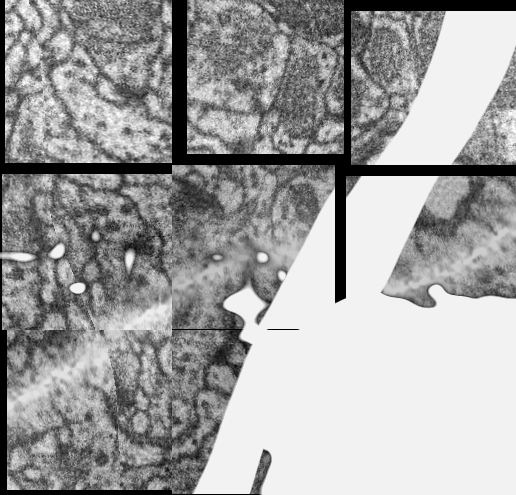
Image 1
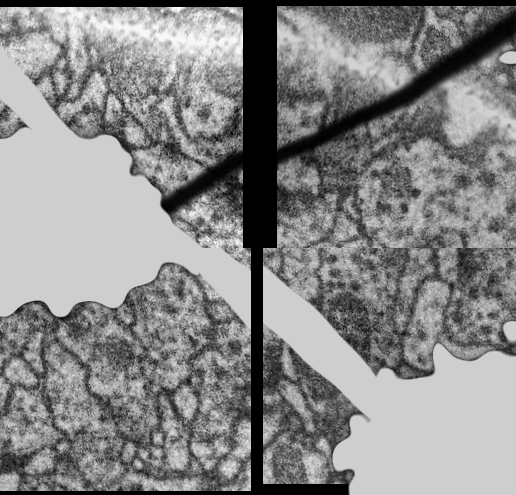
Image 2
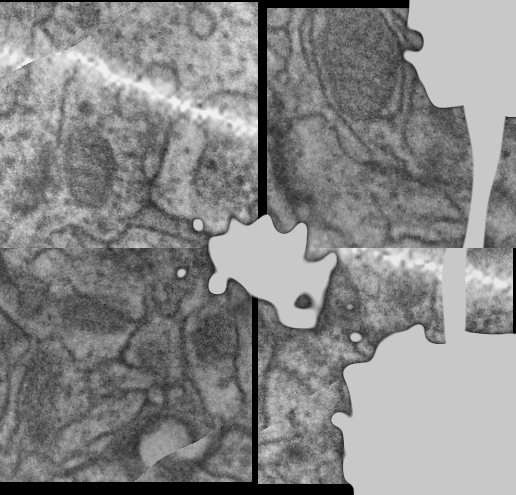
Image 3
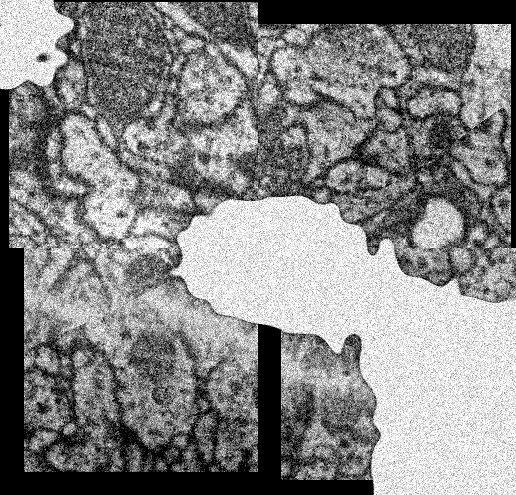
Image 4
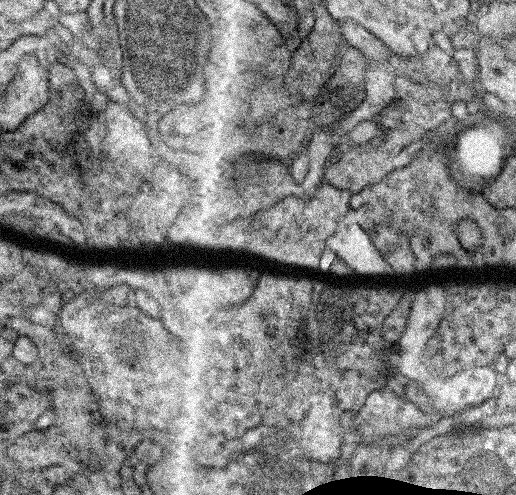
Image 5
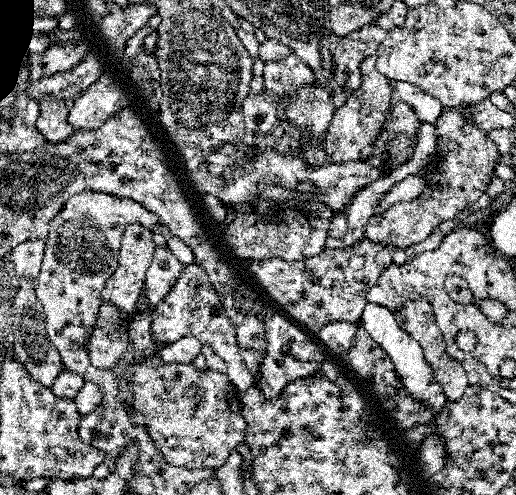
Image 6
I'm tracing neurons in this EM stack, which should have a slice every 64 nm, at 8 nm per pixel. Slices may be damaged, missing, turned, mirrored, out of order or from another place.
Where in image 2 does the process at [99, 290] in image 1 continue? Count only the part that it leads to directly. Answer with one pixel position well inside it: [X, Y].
[124, 312]

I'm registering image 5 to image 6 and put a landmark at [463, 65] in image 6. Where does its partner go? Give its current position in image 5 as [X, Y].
[413, 11]

